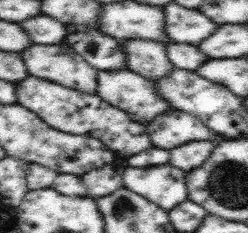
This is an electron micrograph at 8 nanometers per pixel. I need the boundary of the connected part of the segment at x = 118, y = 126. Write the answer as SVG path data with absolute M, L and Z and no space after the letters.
M30 75L16 83L16 96L18 105L34 112L46 125L68 134L94 136L114 154L124 146L132 154L150 148L150 136L144 134L144 128L132 122L124 110L114 108L97 94L83 93Z

